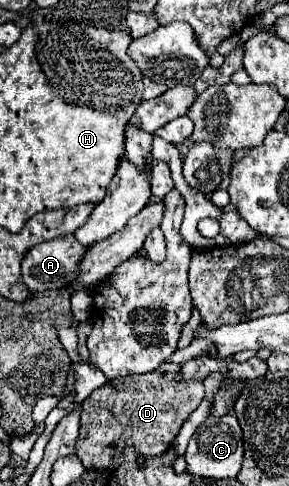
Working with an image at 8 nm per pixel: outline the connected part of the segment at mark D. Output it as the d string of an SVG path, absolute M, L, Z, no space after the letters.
M161 363L153 373L117 377L117 381L107 381L83 401L77 457L85 469L117 469L123 449L129 445L145 457L163 455L171 447L183 423L205 397L201 381L175 381L179 369L179 365Z

